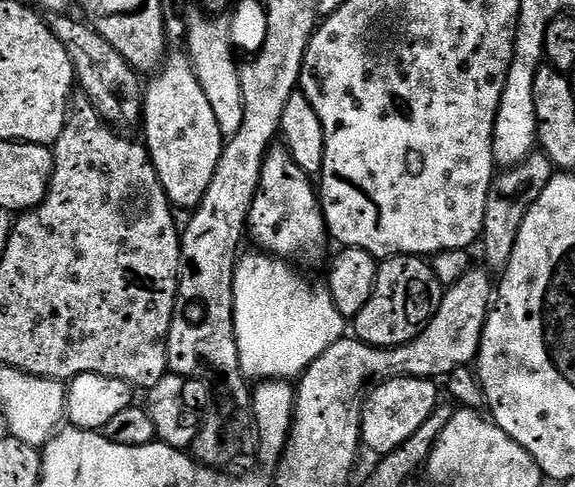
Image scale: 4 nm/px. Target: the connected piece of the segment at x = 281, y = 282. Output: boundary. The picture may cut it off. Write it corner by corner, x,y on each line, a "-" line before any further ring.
257,254
258,256
243,255
237,266
234,268
234,325
236,326
236,346
238,347
238,357
240,358
240,366
242,373
246,375
247,381
250,382
264,382
267,380
278,380
281,378
295,378
301,377
302,374
309,368
310,364
316,362
318,358
330,346
341,340
347,335
348,320
338,312
336,306
329,295
323,294
320,296
314,294
313,290
308,285
304,284
289,268
287,263
281,259
273,258
268,254

